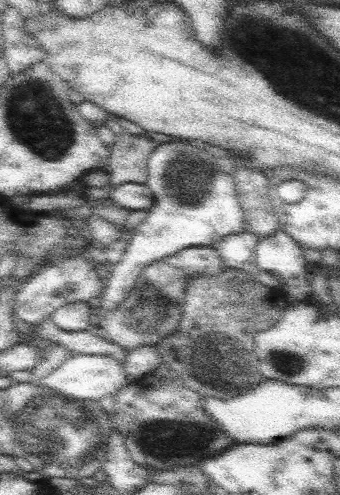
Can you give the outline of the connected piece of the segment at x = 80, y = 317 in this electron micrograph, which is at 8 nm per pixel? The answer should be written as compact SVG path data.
M70 303L54 311L50 319L64 331L87 331L92 329L90 316L94 310L97 311L97 307L93 303Z

